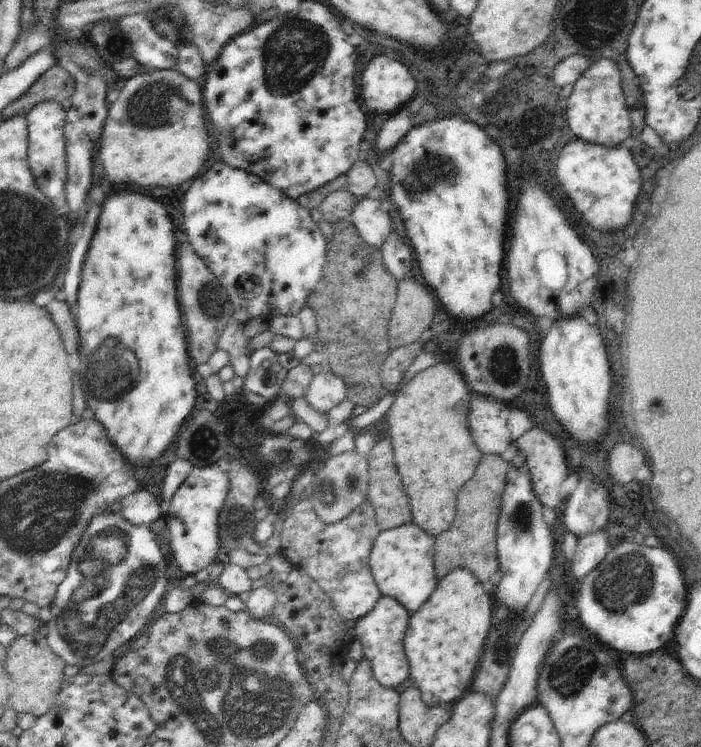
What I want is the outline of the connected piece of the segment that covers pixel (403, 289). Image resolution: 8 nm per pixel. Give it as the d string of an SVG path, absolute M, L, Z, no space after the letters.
M410 274L402 282L399 282L387 330L390 351L416 342L433 324L432 320L436 316L438 305L436 296L432 291L429 288L424 288L424 284L418 284Z

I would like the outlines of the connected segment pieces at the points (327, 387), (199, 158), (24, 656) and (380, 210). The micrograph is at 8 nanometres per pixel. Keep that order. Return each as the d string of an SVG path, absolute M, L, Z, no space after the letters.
M331 370L321 371L312 377L305 399L314 410L326 414L344 402L347 394L348 388L342 377L334 375Z
M176 68L144 73L129 78L118 98L107 107L100 137L99 158L102 160L105 180L116 186L180 186L198 176L210 152L209 121L203 103L202 81L190 80Z
M37 631L27 635L17 635L14 642L7 648L5 669L13 682L13 693L8 705L12 706L17 714L33 714L36 717L44 716L52 705L64 680L65 660L52 652L48 646L47 637Z
M364 197L354 205L350 218L362 240L380 249L392 234L392 218L386 209L386 202Z

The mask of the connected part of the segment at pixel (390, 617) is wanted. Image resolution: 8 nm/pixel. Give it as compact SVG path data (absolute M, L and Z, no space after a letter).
M381 595L376 606L368 614L350 624L350 638L362 644L363 656L370 661L374 678L386 688L394 689L410 678L403 638L411 615L409 610L395 598Z

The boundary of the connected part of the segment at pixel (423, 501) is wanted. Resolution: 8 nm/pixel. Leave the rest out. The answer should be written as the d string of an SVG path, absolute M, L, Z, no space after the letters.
M438 362L403 383L384 415L395 463L412 509L412 524L436 538L444 534L456 514L460 489L474 476L483 454L472 442L468 412L474 394L460 371Z

